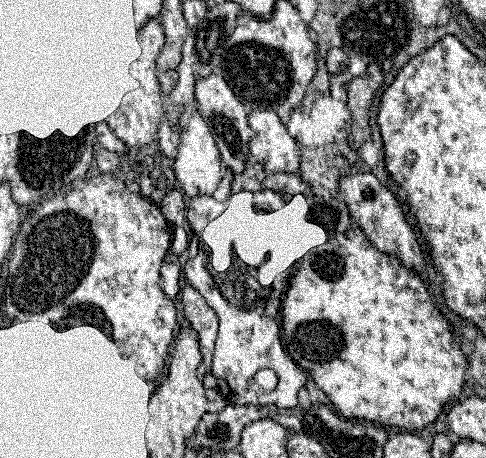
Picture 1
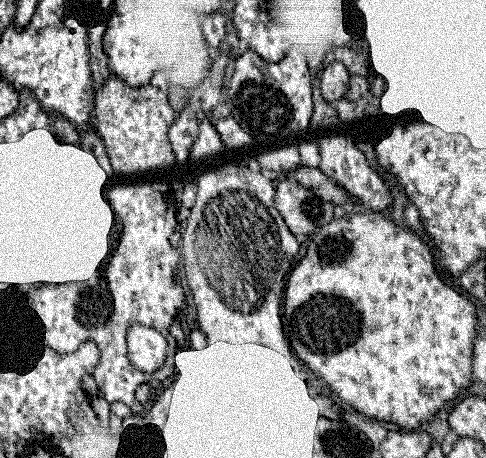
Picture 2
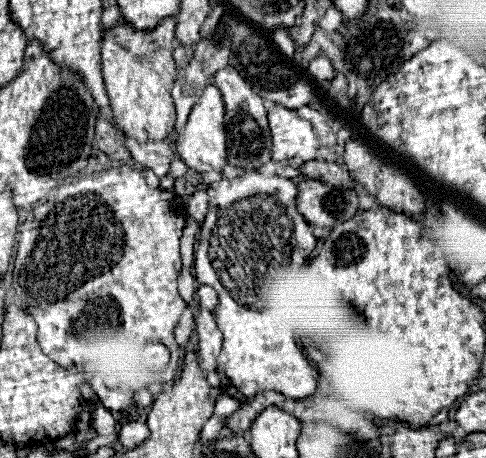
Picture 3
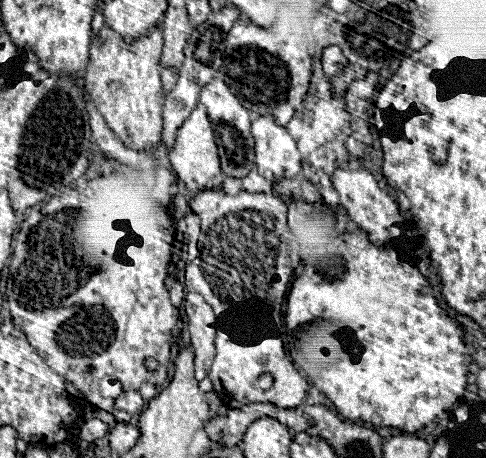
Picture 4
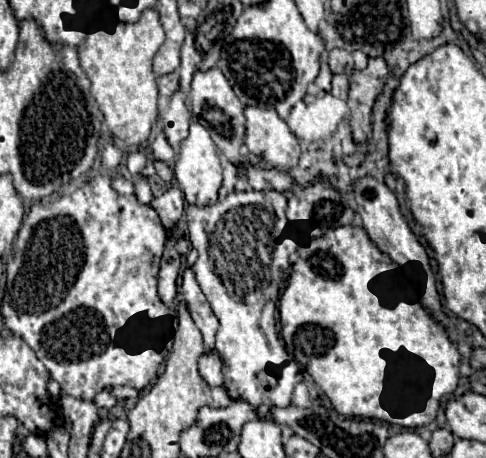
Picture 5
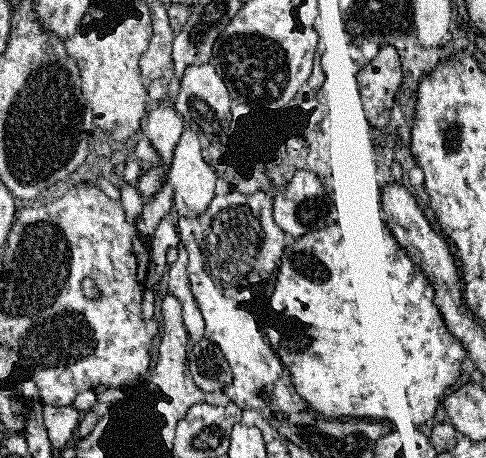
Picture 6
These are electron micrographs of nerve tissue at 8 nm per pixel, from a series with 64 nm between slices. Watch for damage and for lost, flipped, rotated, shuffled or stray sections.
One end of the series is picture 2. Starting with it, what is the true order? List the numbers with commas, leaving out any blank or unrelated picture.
2, 3, 4, 1, 5, 6

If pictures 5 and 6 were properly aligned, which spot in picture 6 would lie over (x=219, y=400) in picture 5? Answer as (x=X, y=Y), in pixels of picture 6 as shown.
(x=212, y=401)

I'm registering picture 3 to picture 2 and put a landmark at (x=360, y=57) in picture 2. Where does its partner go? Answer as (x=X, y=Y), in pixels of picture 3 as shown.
(x=347, y=50)

